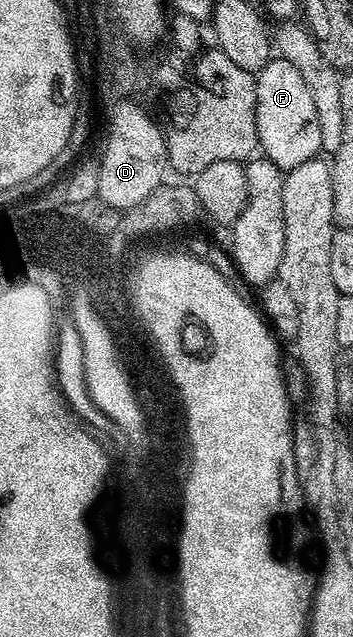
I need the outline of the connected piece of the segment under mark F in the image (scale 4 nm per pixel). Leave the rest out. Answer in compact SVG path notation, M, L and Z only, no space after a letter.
M274 56L265 64L257 78L257 144L260 152L274 161L282 171L299 167L299 163L307 163L312 157L322 152L321 132L319 131L319 115L315 115L315 102L311 100L311 91L307 91L307 83L303 83L303 75L299 75L296 67L291 67L283 58Z

